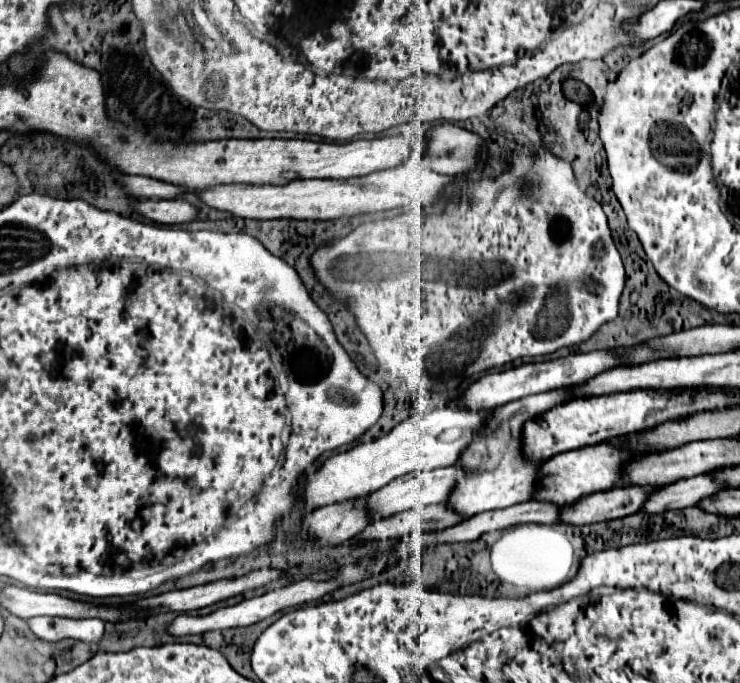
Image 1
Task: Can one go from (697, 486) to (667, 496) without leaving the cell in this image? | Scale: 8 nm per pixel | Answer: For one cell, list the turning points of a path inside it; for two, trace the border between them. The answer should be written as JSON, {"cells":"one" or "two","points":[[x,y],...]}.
{"cells":"one","points":[[683,496]]}

